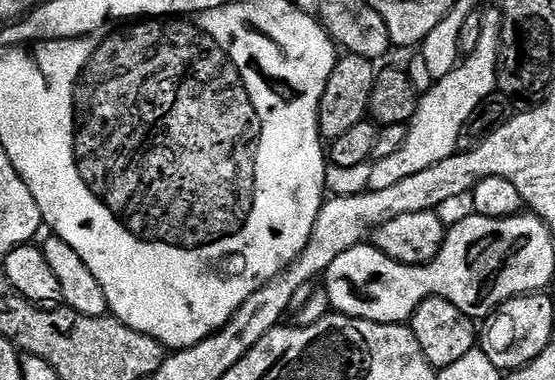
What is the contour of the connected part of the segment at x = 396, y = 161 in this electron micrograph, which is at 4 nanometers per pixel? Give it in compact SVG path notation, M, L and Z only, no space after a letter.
M494 18L485 20L480 44L476 44L474 51L459 61L451 74L437 79L434 87L419 97L416 112L406 126L404 144L396 148L392 156L384 156L373 163L369 189L392 188L392 184L400 184L400 180L405 180L407 176L416 176L416 172L424 172L424 168L432 168L432 164L440 164L440 160L448 160L448 156L459 153L460 128L464 128L468 116L476 112L476 104L495 93L498 86L500 66L494 63L494 42L502 45L502 26L494 26Z

